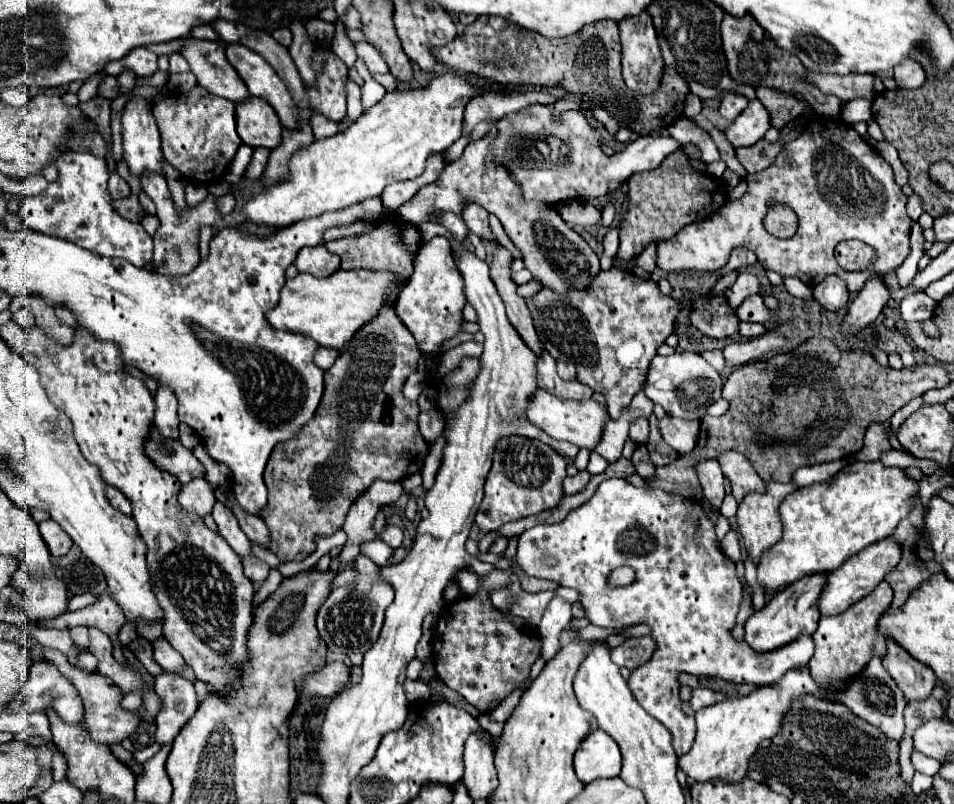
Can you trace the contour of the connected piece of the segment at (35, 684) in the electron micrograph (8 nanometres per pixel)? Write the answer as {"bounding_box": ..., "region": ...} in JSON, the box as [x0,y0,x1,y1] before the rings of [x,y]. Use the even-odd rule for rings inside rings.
{"bounding_box":[8,662,82,722],"region":[[[44,662],[32,664],[28,670],[28,680],[18,700],[14,700],[8,710],[44,710],[48,702],[56,702],[56,710],[64,722],[76,722],[82,714],[82,698],[78,690],[56,670]]]}

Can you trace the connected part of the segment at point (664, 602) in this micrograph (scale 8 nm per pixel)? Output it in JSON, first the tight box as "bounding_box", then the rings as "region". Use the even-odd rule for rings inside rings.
{"bounding_box":[518,478,814,756],"region":[[[623,478],[604,480],[594,496],[572,510],[558,524],[538,524],[520,534],[518,540],[518,566],[536,578],[548,578],[560,586],[568,586],[580,592],[580,602],[586,610],[586,618],[602,628],[628,628],[634,624],[646,624],[652,630],[656,650],[648,664],[634,670],[628,678],[628,686],[638,704],[656,720],[660,720],[674,736],[674,750],[678,756],[692,748],[696,724],[680,708],[678,674],[690,672],[700,676],[720,676],[738,684],[772,684],[778,682],[786,670],[806,664],[814,654],[812,638],[798,638],[784,650],[772,650],[772,654],[752,654],[748,646],[736,642],[730,630],[736,624],[736,614],[742,604],[742,584],[736,576],[734,562],[718,548],[718,538],[712,522],[698,504],[698,500],[652,488],[637,488]],[[618,566],[632,566],[636,572],[636,584],[610,590],[606,584],[608,574]]]}

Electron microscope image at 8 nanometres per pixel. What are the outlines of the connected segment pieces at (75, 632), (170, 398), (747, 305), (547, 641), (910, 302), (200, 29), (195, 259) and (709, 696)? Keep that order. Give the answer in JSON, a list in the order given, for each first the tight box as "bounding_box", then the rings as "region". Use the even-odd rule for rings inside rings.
[{"bounding_box":[70,626,90,650],"region":[[[74,626],[74,628],[70,628],[70,636],[72,636],[74,644],[76,644],[80,650],[90,650],[88,628],[84,628],[84,626]]]},{"bounding_box":[154,384,178,438],"region":[[[160,384],[158,386],[158,392],[154,396],[154,402],[156,402],[156,412],[154,412],[154,426],[158,426],[160,434],[164,434],[166,438],[178,438],[178,414],[176,414],[176,408],[178,408],[178,398],[176,394]]]},{"bounding_box":[738,294,774,322],"region":[[[760,294],[746,298],[740,306],[738,306],[740,318],[742,322],[774,322],[774,314],[772,310],[764,304],[764,298]]]},{"bounding_box":[538,596,572,660],"region":[[[554,596],[542,616],[542,622],[538,624],[538,632],[542,638],[540,658],[550,660],[560,650],[558,638],[560,638],[560,632],[570,624],[570,620],[572,620],[570,602],[566,602],[560,596]]]},{"bounding_box":[900,292,936,322],"region":[[[924,292],[908,294],[900,302],[900,316],[906,322],[930,320],[932,312],[934,312],[934,306],[936,306],[936,302],[932,298],[928,298]]]},{"bounding_box":[192,24,218,40],"region":[[[204,24],[204,26],[196,26],[194,30],[192,30],[192,36],[194,38],[200,38],[200,40],[216,40],[218,38],[218,34],[212,30],[212,26],[208,26],[208,24]]]},{"bounding_box":[142,174,222,276],"region":[[[148,174],[142,182],[142,190],[154,200],[156,204],[156,216],[160,220],[160,228],[154,234],[154,258],[152,258],[152,272],[164,274],[164,276],[184,276],[190,274],[198,262],[200,262],[200,228],[202,226],[216,226],[222,222],[222,212],[216,208],[216,196],[208,194],[204,202],[190,208],[178,208],[172,202],[170,190],[166,186],[166,178],[160,178],[160,174]]]},{"bounding_box":[690,688,726,710],"region":[[[694,688],[692,698],[690,698],[690,706],[692,706],[692,710],[700,710],[700,708],[704,708],[708,704],[716,704],[724,698],[726,696],[722,692],[714,692],[714,690],[708,690],[708,688]]]}]

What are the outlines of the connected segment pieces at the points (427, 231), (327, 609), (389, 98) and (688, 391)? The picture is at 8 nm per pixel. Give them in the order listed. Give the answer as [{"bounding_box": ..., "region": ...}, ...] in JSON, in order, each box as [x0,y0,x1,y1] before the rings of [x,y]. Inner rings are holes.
[{"bounding_box":[419,222,451,243],"region":[[[425,222],[419,226],[422,238],[425,242],[434,238],[434,236],[444,236],[451,243],[451,234],[441,224],[434,222]]]},{"bounding_box":[316,554,392,654],"region":[[[360,554],[354,562],[354,570],[360,572],[360,582],[334,590],[316,614],[318,632],[326,642],[328,650],[336,654],[350,654],[350,652],[364,654],[366,646],[372,646],[380,638],[384,624],[384,610],[388,604],[392,604],[392,588],[386,582],[376,582],[380,566],[376,566],[372,560]]]},{"bounding_box":[244,72,474,228],"region":[[[452,72],[438,74],[428,86],[408,92],[388,92],[378,104],[374,104],[368,112],[364,112],[350,128],[338,132],[330,138],[314,140],[308,148],[300,148],[288,160],[288,178],[276,184],[264,184],[262,190],[252,196],[244,206],[244,222],[270,226],[270,228],[286,228],[300,220],[314,218],[322,212],[342,210],[356,202],[362,202],[372,196],[380,196],[380,192],[394,182],[416,178],[424,172],[424,162],[430,150],[444,152],[452,146],[462,132],[464,122],[464,106],[474,96],[474,86]]]},{"bounding_box":[646,352,724,420],"region":[[[684,352],[684,354],[672,354],[672,356],[654,356],[648,370],[646,380],[646,394],[654,404],[660,404],[666,414],[688,418],[688,420],[700,420],[708,406],[722,398],[722,386],[724,380],[716,368],[712,368],[700,354],[696,352]]]}]

